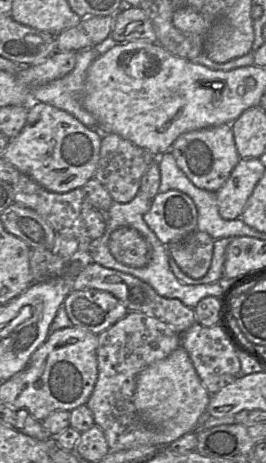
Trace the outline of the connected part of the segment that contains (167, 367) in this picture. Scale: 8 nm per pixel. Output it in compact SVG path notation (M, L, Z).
M180 345L165 359L144 369L136 378L134 405L143 421L156 432L156 445L168 446L196 429L200 415L207 410L210 394L203 386L193 363Z

